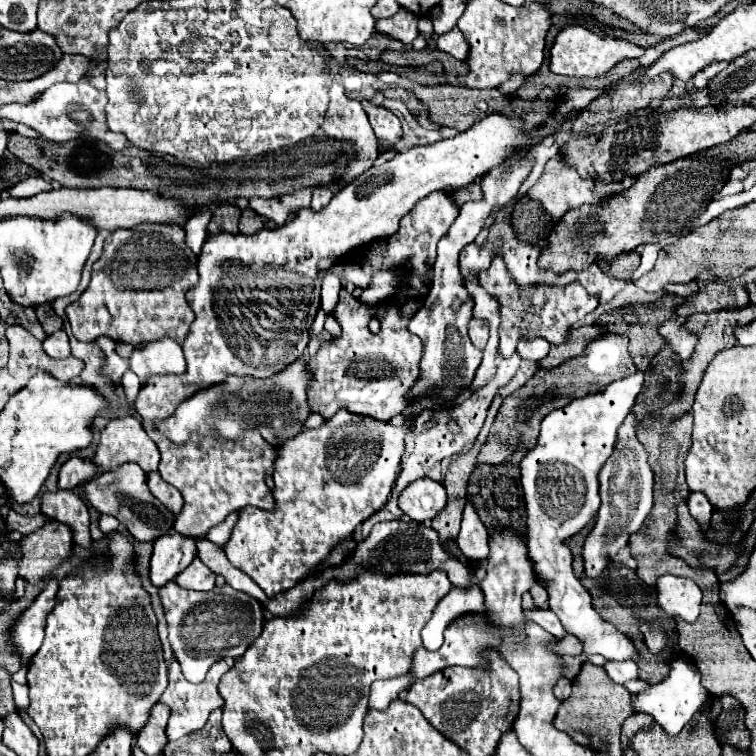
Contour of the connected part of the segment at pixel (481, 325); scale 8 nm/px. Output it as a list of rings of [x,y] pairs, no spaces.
[[[471,317],[467,329],[469,329],[469,339],[471,339],[471,343],[473,343],[477,349],[483,349],[485,343],[487,343],[487,339],[489,339],[489,323],[487,323],[485,319],[475,319],[475,317]]]

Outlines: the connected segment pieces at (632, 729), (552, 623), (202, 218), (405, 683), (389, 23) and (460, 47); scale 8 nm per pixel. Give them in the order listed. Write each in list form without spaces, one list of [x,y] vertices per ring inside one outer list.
[[[633,713],[633,715],[623,723],[623,729],[621,729],[623,749],[627,749],[629,741],[635,737],[635,733],[637,733],[639,729],[647,729],[651,723],[653,723],[653,717],[651,717],[651,715],[647,715],[647,713]]]
[[[523,609],[523,611],[525,611],[525,621],[531,621],[531,623],[543,627],[553,637],[565,635],[563,625],[559,625],[559,621],[557,621],[555,613],[551,613],[551,609]]]
[[[199,211],[199,213],[195,213],[195,217],[191,217],[191,221],[187,221],[187,229],[185,229],[187,237],[185,237],[185,241],[187,241],[187,245],[191,247],[191,251],[195,255],[201,253],[201,247],[203,247],[203,243],[207,239],[207,223],[209,223],[209,219],[211,219],[211,211]]]
[[[403,675],[403,677],[395,677],[395,679],[387,679],[387,681],[373,681],[371,683],[371,691],[369,691],[369,709],[377,709],[377,711],[385,711],[387,705],[399,697],[401,691],[405,691],[409,685],[413,683],[411,675]]]
[[[399,9],[399,13],[395,13],[395,17],[389,19],[379,19],[375,23],[375,31],[397,39],[405,45],[411,45],[411,41],[417,37],[417,21],[419,17],[415,17],[413,13],[407,13],[407,9]]]
[[[455,27],[453,31],[437,37],[437,47],[449,55],[453,55],[459,61],[467,61],[469,57],[469,43],[465,41],[465,35]]]

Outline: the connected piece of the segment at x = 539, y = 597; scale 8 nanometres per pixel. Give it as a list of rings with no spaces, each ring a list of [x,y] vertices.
[[[533,583],[531,595],[533,595],[535,607],[547,607],[547,593],[545,593],[545,589],[539,583]]]

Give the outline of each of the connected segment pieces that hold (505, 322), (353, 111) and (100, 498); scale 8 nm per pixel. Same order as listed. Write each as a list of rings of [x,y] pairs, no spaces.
[[[501,259],[492,261],[487,271],[481,271],[479,281],[501,303],[501,325],[499,325],[499,337],[501,337],[499,355],[501,357],[511,357],[515,353],[515,345],[519,343],[519,339],[543,337],[553,345],[565,343],[571,325],[583,319],[589,311],[593,311],[599,305],[599,297],[589,295],[587,289],[579,281],[573,281],[561,289],[545,285],[545,283],[521,287],[509,275],[509,269],[505,267]]]
[[[333,83],[331,89],[329,89],[329,95],[331,95],[331,103],[329,103],[329,111],[327,111],[325,123],[323,123],[323,131],[325,131],[329,137],[346,139],[354,146],[357,158],[345,168],[343,175],[341,175],[341,179],[351,181],[351,179],[359,177],[363,171],[367,171],[367,169],[373,165],[373,161],[377,159],[377,141],[375,141],[375,133],[373,133],[373,129],[371,129],[371,125],[369,125],[367,113],[363,111],[361,103],[359,103],[359,101],[351,101],[351,99],[345,97],[343,85]]]
[[[125,463],[113,471],[107,471],[99,477],[95,477],[91,483],[87,483],[87,499],[89,503],[105,515],[113,515],[119,519],[121,525],[137,539],[137,541],[155,541],[157,537],[169,533],[175,523],[175,515],[151,495],[147,487],[147,475],[145,471],[135,463]]]

